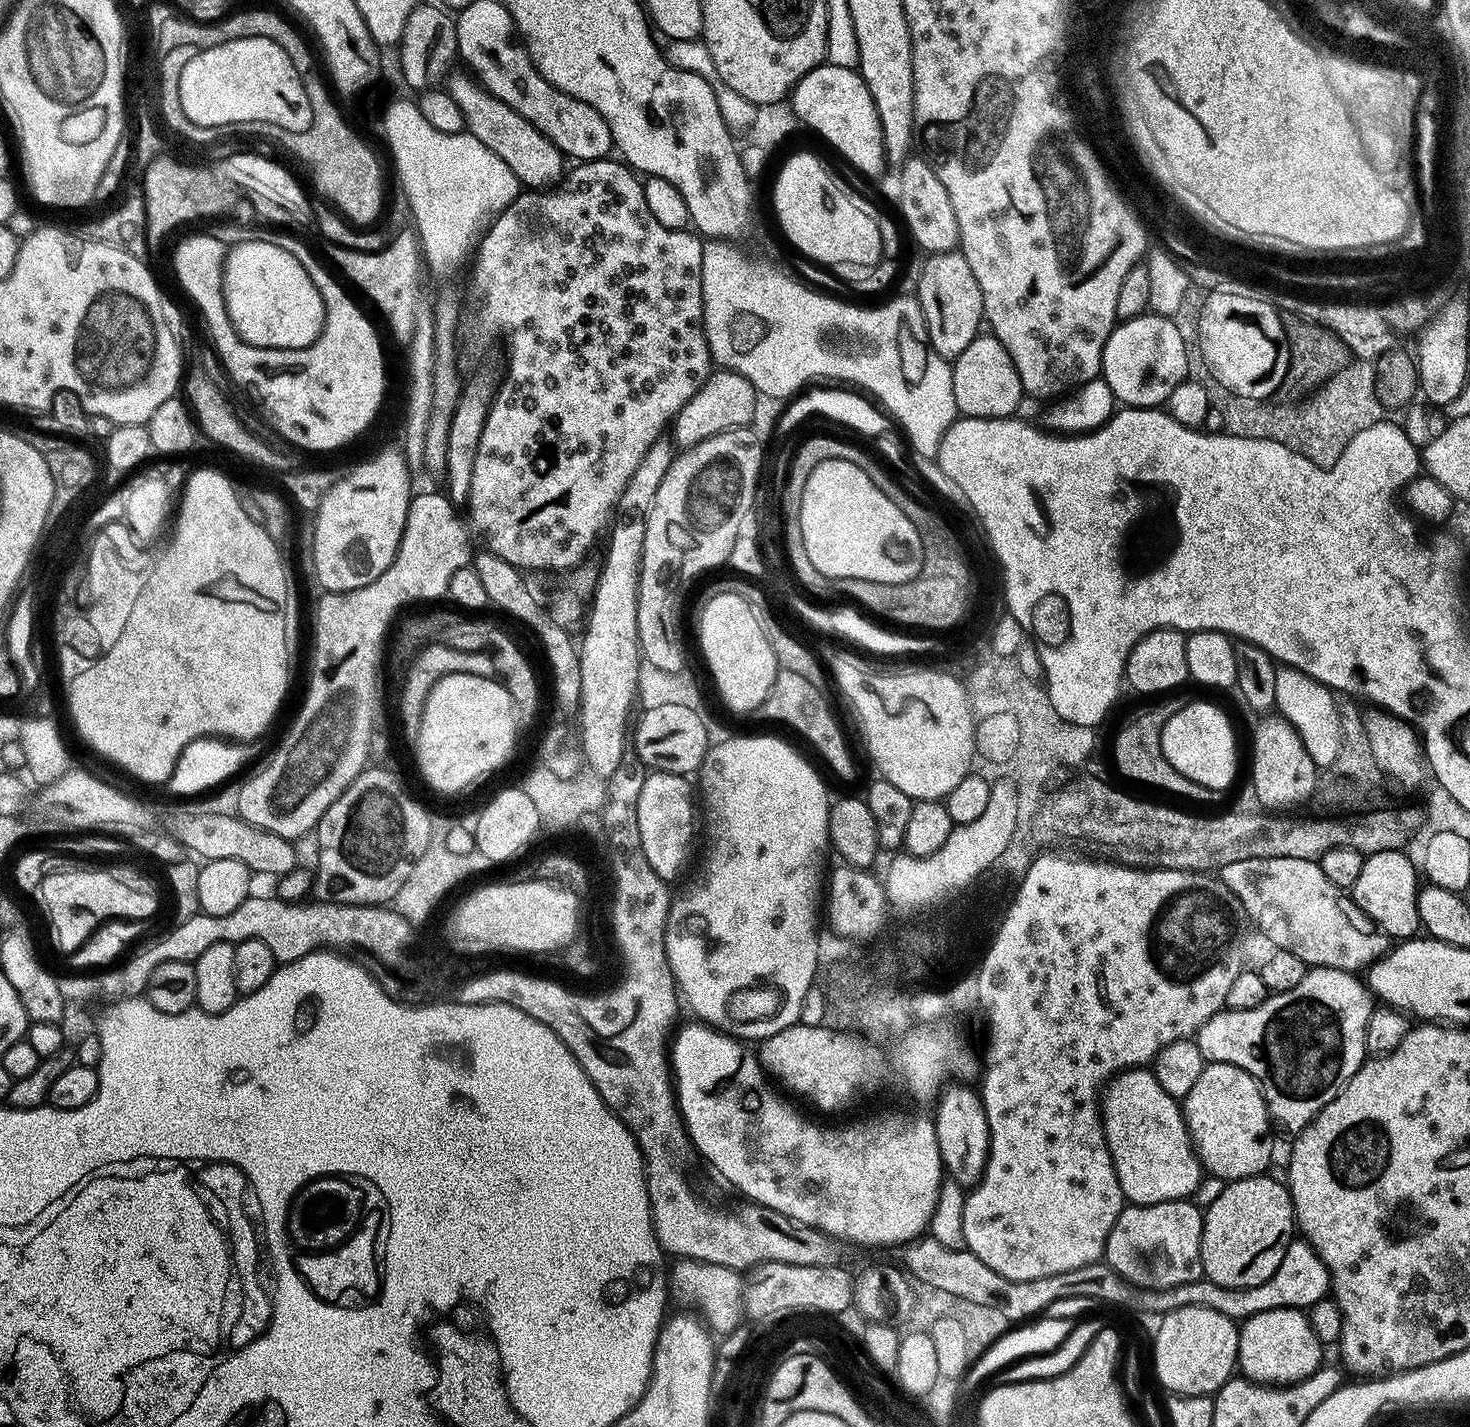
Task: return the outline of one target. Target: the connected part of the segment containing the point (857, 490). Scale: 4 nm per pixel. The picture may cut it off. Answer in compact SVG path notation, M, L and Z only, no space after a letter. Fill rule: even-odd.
M827 460L814 466L814 474L806 478L806 490L802 490L800 525L806 554L810 562L814 562L814 570L822 570L824 576L897 584L913 580L924 561L924 547L918 529L886 494L874 486L863 470L850 462Z

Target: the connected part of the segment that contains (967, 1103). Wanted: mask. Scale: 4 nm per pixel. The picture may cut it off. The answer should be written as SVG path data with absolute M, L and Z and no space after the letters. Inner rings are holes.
M952 1082L941 1091L934 1107L936 1107L934 1119L938 1150L944 1163L944 1171L963 1189L971 1189L973 1184L978 1183L984 1172L990 1146L990 1130L986 1122L984 1104L980 1101L980 1093L967 1083Z

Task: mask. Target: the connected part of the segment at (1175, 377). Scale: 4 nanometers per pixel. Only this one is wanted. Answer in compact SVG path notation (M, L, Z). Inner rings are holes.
M1143 314L1117 323L1108 335L1102 354L1102 379L1108 383L1121 405L1133 408L1155 408L1163 405L1169 394L1188 376L1182 336L1172 318L1155 314Z

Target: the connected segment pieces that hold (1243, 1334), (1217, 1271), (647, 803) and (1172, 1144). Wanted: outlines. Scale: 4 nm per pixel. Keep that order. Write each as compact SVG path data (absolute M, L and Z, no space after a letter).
M1298 1308L1262 1310L1262 1314L1254 1314L1243 1321L1239 1330L1236 1362L1239 1371L1256 1384L1297 1384L1310 1378L1310 1374L1317 1372L1325 1363L1325 1345L1314 1334L1307 1311Z
M1272 1174L1247 1176L1228 1182L1222 1194L1203 1209L1204 1225L1200 1239L1200 1267L1207 1279L1223 1288L1249 1288L1258 1286L1278 1270L1288 1244L1294 1239L1296 1211L1292 1208L1292 1195Z
M652 770L645 775L638 797L638 838L642 838L642 854L654 866L654 874L666 882L672 882L687 866L692 852L692 831L696 824L692 821L692 788L688 782L688 776Z
M1141 1066L1117 1072L1103 1089L1100 1118L1104 1121L1104 1133L1112 1155L1112 1165L1118 1174L1125 1201L1133 1204L1157 1204L1191 1197L1202 1177L1200 1160L1192 1147L1192 1139L1188 1137L1188 1127L1177 1097L1162 1090L1155 1071Z

